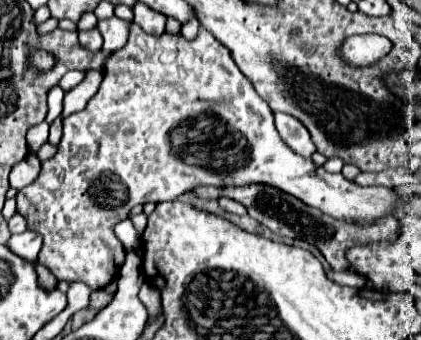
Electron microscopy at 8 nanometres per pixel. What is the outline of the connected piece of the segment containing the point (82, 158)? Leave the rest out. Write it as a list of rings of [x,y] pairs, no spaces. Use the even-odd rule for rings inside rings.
[[[132,25],[128,43],[108,59],[98,93],[84,111],[64,119],[64,135],[56,155],[42,163],[36,181],[20,189],[16,201],[18,213],[28,221],[28,229],[44,237],[38,263],[48,267],[60,281],[82,281],[96,291],[104,289],[120,273],[126,251],[114,235],[114,225],[128,219],[132,207],[172,201],[198,185],[228,187],[246,183],[278,187],[326,215],[356,223],[372,223],[378,217],[392,215],[392,207],[402,199],[388,187],[360,187],[344,179],[342,173],[328,173],[314,165],[312,159],[290,151],[274,127],[270,107],[242,75],[230,51],[210,31],[200,29],[194,41],[186,41],[182,35],[170,33],[154,37]]]

